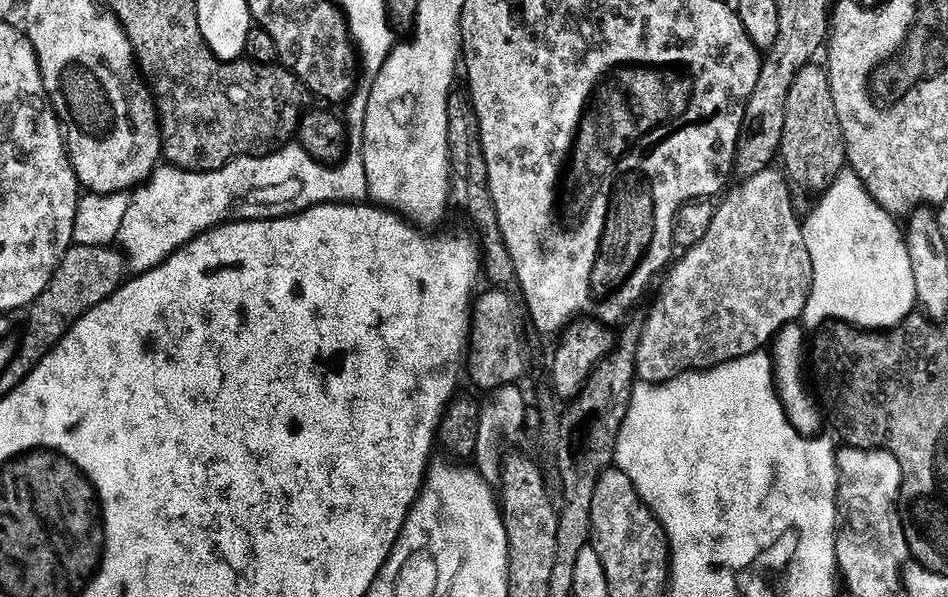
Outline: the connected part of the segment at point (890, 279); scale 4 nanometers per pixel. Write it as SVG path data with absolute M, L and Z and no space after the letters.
M844 170L832 181L802 224L806 250L812 263L812 286L808 290L803 314L809 322L835 315L858 318L861 324L892 324L895 318L906 319L913 315L912 307L916 308L918 304L915 276L901 225L899 228L896 224L899 223L893 216L865 190L855 172Z

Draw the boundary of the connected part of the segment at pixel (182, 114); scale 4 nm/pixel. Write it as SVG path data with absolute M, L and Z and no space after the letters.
M216 56L206 60L202 58L202 74L198 74L198 82L188 82L188 90L182 90L182 96L154 101L159 116L163 159L171 167L180 168L184 172L213 172L229 160L236 160L240 156L266 156L291 141L300 128L302 85L287 67L275 67L251 64L248 58L231 62L219 60Z

